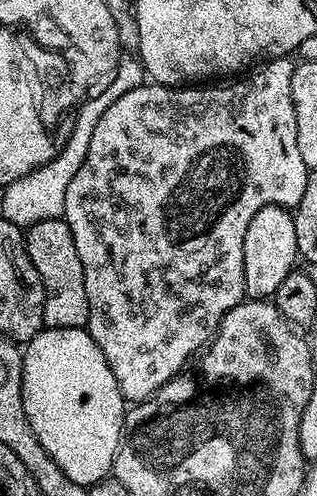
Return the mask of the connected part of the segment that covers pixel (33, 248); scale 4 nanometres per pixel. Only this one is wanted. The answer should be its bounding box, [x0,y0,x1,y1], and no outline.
[25,217,90,330]

